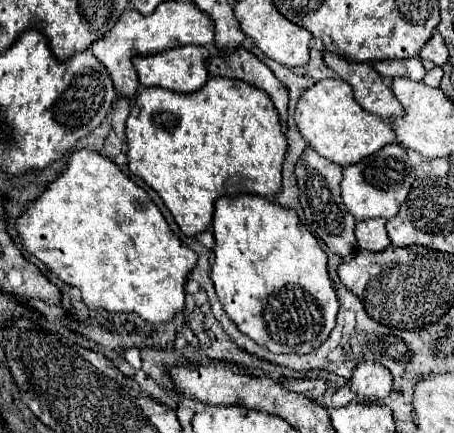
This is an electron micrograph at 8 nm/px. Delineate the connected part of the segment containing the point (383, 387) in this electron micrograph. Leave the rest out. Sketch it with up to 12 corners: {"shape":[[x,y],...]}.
{"shape":[[359,361],[351,391],[359,401],[391,393],[391,373],[379,363]]}

